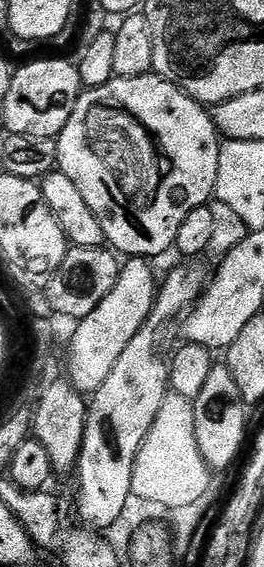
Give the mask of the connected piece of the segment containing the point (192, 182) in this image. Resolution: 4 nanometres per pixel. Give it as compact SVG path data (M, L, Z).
M155 72L133 78L114 77L106 84L85 89L76 101L75 110L71 114L71 119L67 121L66 128L57 135L56 139L59 173L68 176L77 185L78 192L82 193L82 198L86 201L90 212L94 212L94 216L98 216L98 224L102 224L105 243L121 255L156 260L159 254L166 253L168 249L171 251L176 245L178 228L182 228L182 220L186 220L186 216L190 216L194 208L209 205L210 199L216 193L215 181L218 180L218 158L222 135L216 129L209 107L191 98L182 87L176 86Z

